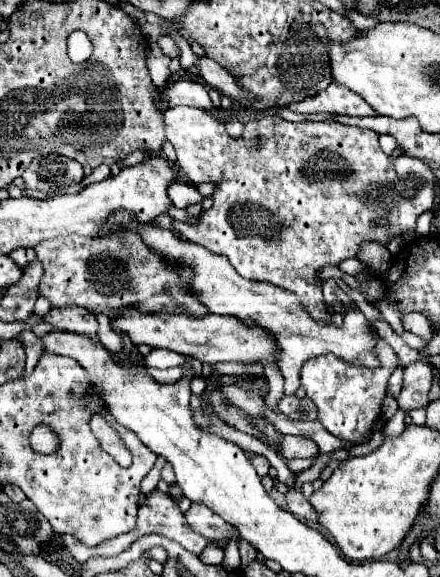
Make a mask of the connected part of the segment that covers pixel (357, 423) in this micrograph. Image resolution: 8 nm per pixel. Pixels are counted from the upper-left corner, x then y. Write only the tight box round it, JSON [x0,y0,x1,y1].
[300,338,398,444]

